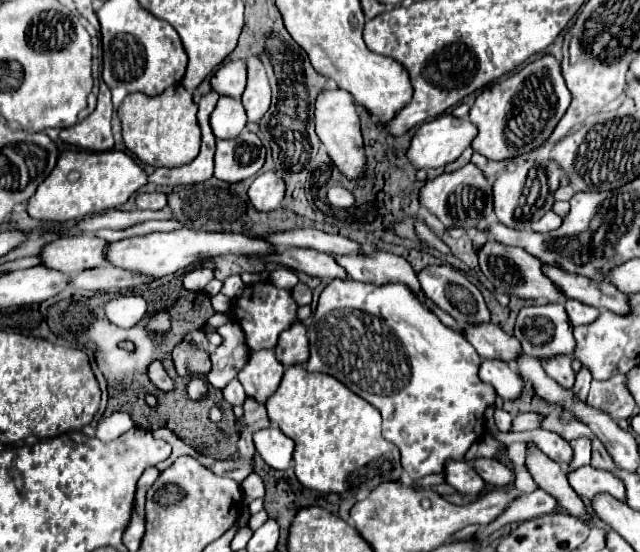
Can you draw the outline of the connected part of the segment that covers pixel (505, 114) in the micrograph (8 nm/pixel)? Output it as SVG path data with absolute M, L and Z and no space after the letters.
M551 55L539 57L517 71L511 79L503 79L491 87L485 87L477 95L469 119L477 125L479 133L473 139L471 147L493 161L529 153L553 133L569 109L569 101L571 93L565 85L561 63Z

